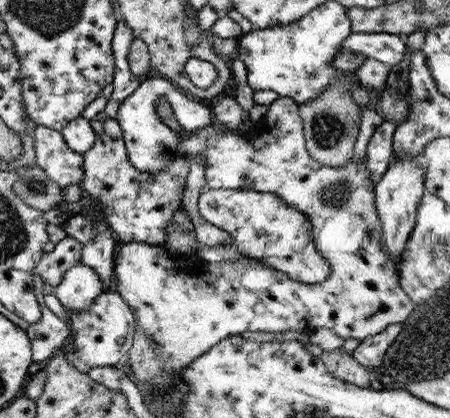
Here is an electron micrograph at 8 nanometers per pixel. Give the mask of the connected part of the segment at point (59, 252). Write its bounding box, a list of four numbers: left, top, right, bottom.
[32,227,84,287]

